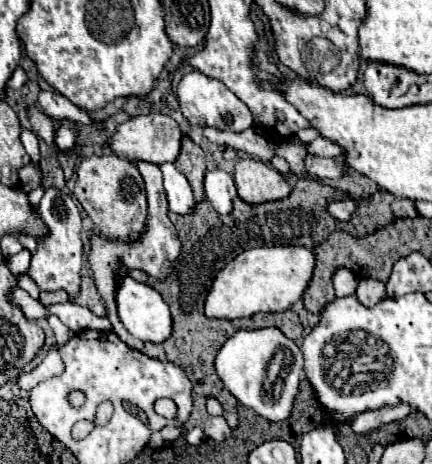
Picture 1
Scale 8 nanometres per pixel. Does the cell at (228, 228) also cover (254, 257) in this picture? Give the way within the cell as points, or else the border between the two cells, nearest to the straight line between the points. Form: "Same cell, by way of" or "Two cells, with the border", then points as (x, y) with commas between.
Two cells, with the border (209, 289), (217, 270), (233, 261), (233, 258), (241, 250), (257, 246), (273, 247), (280, 245), (295, 245), (308, 248)

